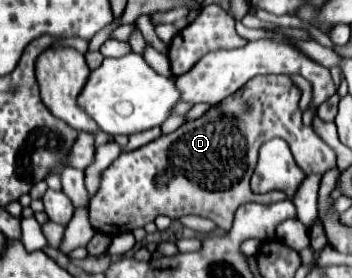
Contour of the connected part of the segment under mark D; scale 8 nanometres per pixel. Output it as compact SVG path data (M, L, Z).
M255 76L231 98L225 98L197 120L185 122L173 134L157 138L143 148L121 152L119 158L101 172L99 190L91 198L91 226L97 232L115 236L143 228L159 214L179 218L195 214L213 220L221 230L229 230L235 210L245 202L279 202L285 194L253 194L249 178L257 164L263 142L283 138L299 168L309 174L323 174L335 166L335 152L301 122L301 90L289 76Z

